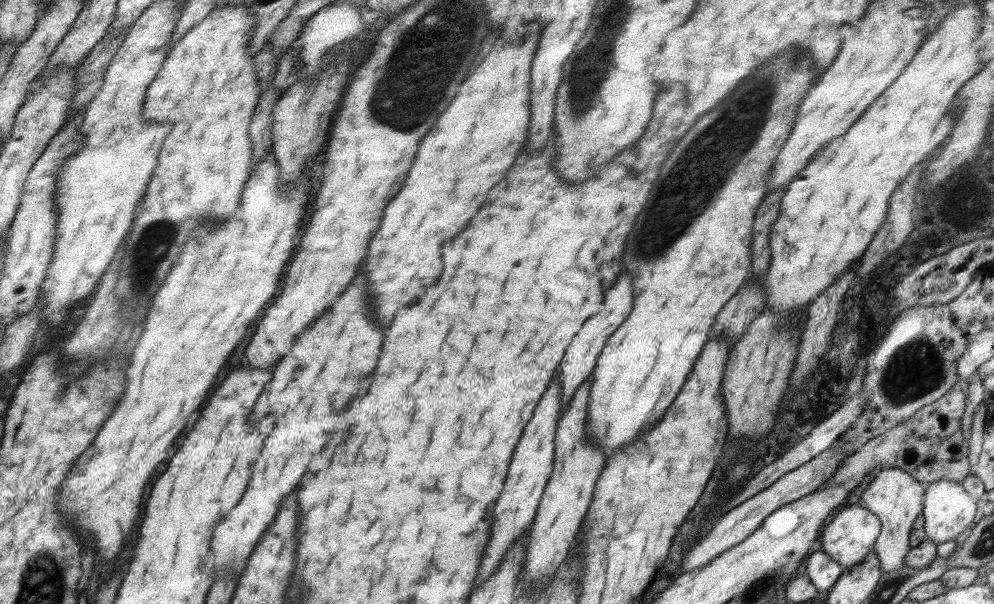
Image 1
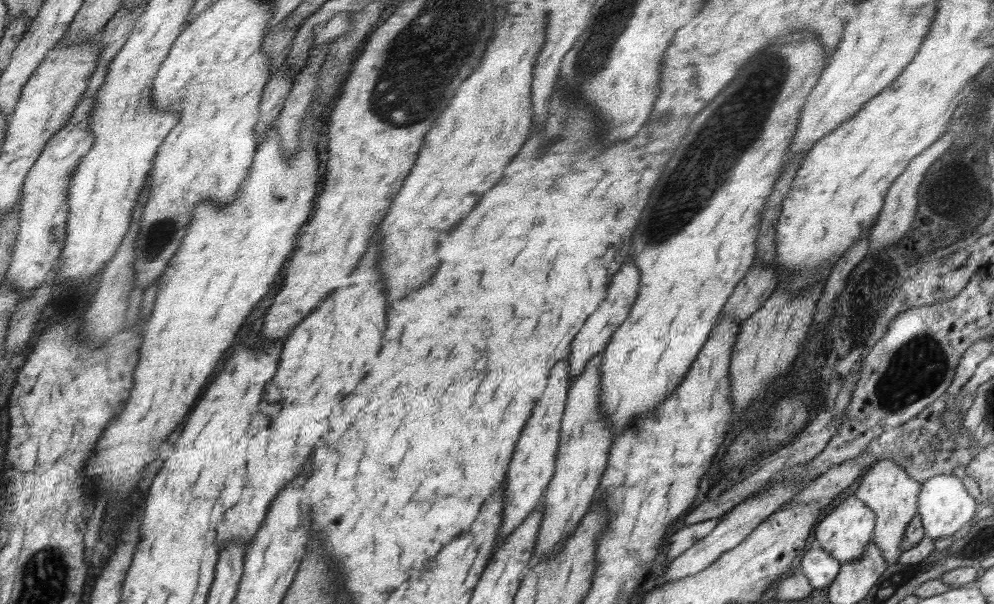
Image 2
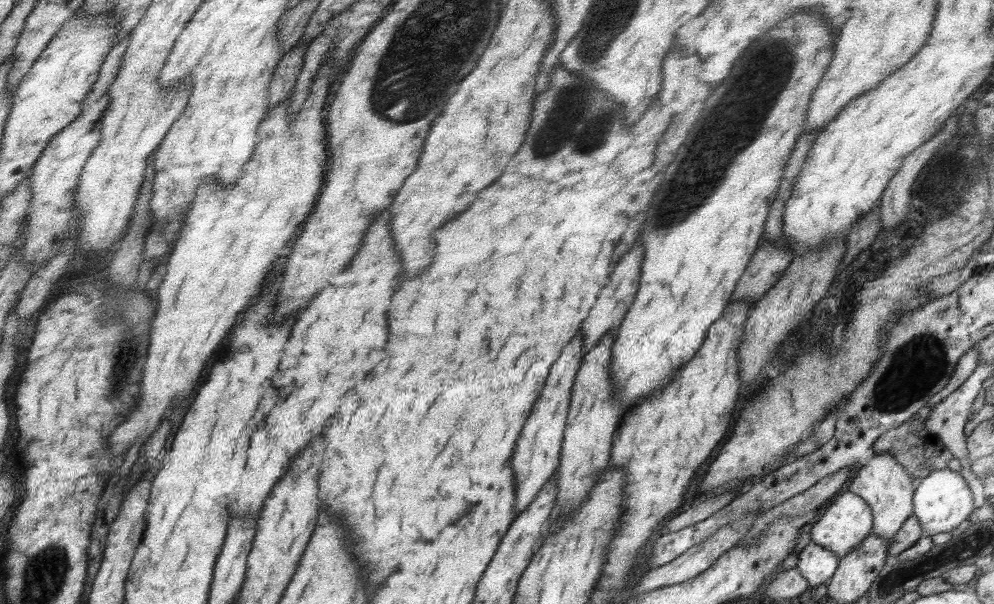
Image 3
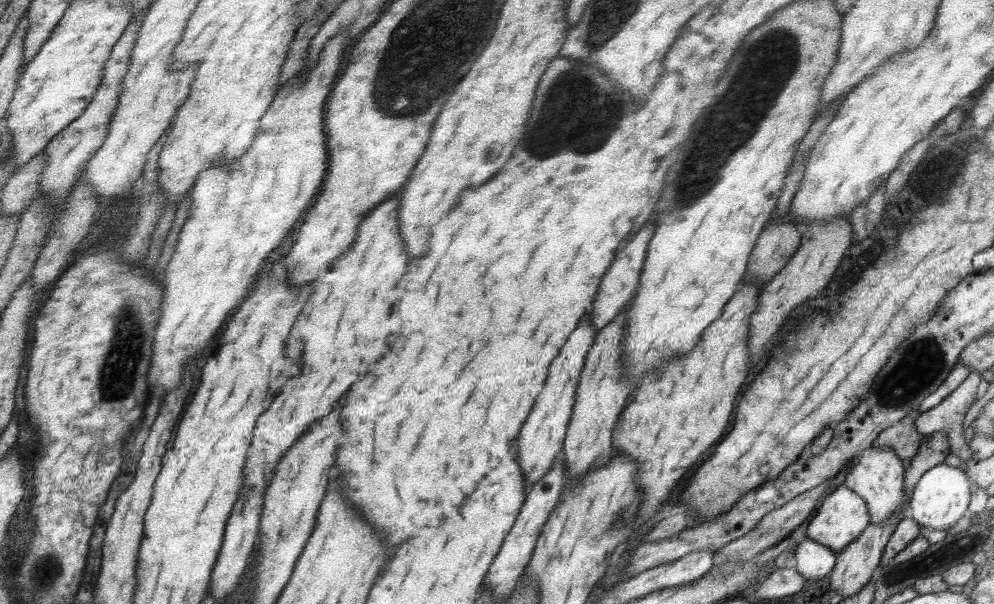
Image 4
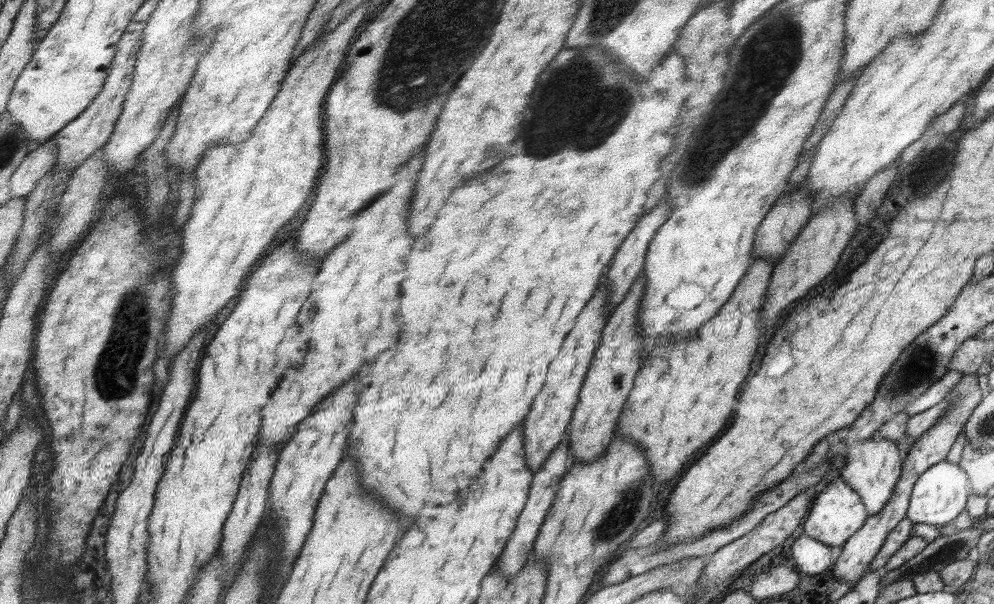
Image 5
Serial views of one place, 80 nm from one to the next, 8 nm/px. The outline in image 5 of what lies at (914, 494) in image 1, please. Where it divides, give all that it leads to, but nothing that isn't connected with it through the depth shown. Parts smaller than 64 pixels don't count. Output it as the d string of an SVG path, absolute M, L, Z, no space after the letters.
M874 436L864 442L854 443L854 446L850 446L846 450L845 457L846 464L842 466L841 471L844 482L860 496L869 516L882 510L886 506L886 502L890 500L890 496L894 494L896 482L902 472L904 456L900 456L896 443Z

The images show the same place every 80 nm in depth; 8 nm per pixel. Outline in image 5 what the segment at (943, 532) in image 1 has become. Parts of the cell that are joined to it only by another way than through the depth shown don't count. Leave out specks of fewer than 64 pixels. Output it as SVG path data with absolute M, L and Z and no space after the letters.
M943 461L922 473L914 484L907 510L908 520L939 527L952 522L967 506L972 495L969 476L956 464Z

